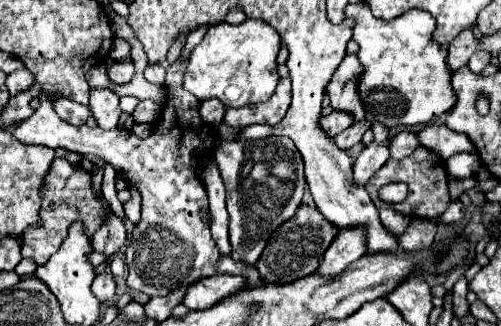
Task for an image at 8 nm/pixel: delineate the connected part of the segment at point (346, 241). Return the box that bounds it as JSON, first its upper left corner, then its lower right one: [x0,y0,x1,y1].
[315,230,365,278]

